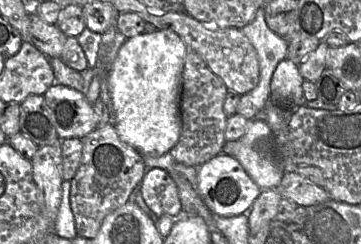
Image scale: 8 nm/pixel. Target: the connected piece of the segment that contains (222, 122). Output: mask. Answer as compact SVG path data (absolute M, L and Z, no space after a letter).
M187 49L182 73L181 133L178 142L170 150L177 162L200 167L222 152L228 118L224 111L227 91L223 80L209 69L197 53Z

